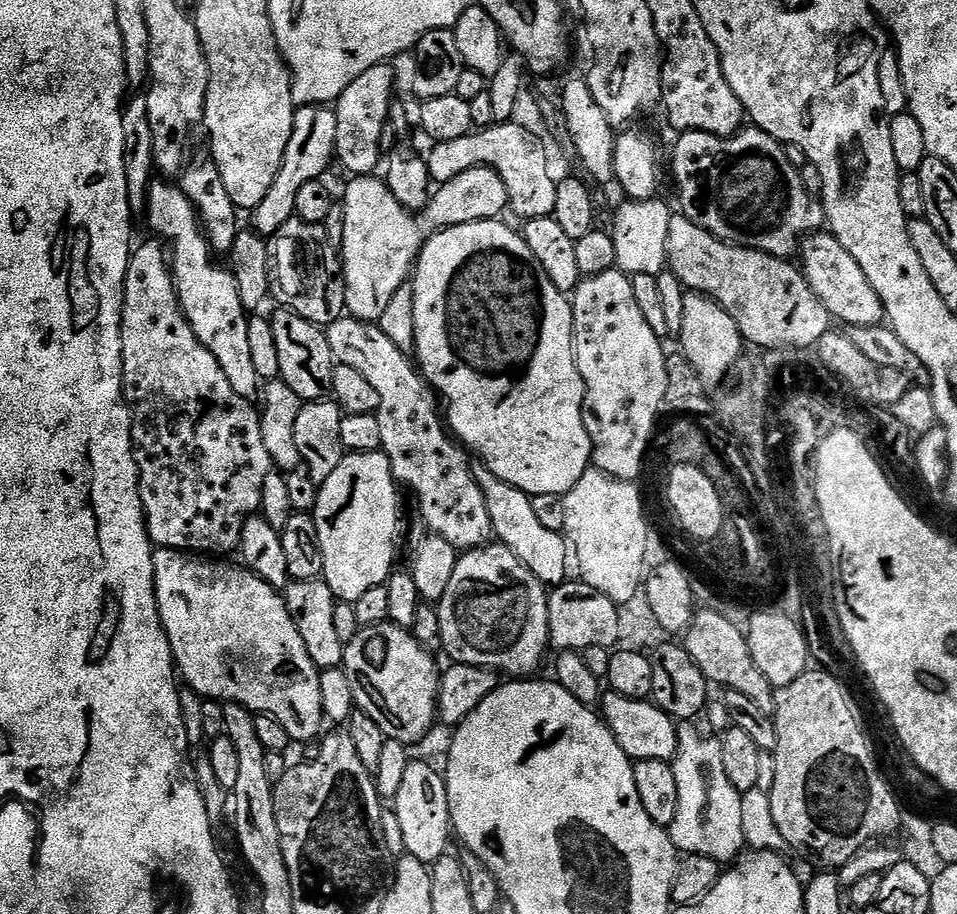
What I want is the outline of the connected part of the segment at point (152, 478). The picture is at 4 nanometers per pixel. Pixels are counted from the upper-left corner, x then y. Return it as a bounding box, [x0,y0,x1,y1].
[120,239,274,554]

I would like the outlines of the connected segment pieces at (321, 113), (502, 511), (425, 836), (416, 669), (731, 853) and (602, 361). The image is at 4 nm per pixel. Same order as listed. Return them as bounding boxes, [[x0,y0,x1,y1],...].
[[251,104,338,238],[471,460,570,586],[394,759,454,865],[342,622,442,746],[670,722,746,862],[570,270,669,481]]

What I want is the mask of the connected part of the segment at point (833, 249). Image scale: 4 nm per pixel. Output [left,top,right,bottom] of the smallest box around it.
[798,230,885,326]

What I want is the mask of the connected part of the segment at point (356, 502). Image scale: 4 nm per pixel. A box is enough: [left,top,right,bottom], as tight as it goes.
[314,452,402,602]

